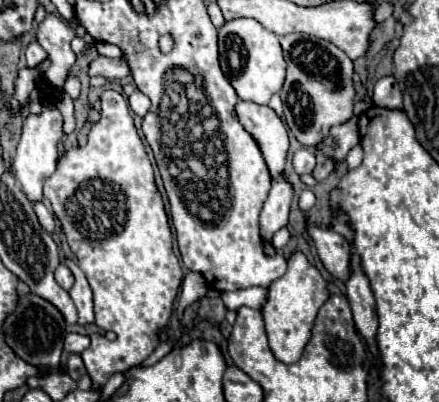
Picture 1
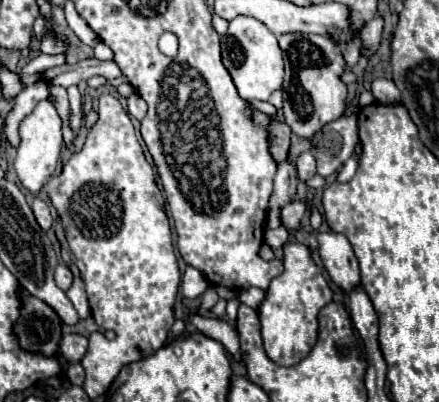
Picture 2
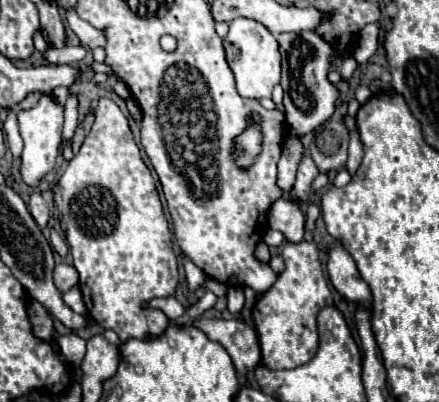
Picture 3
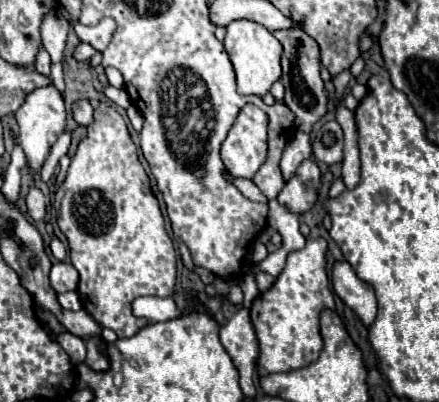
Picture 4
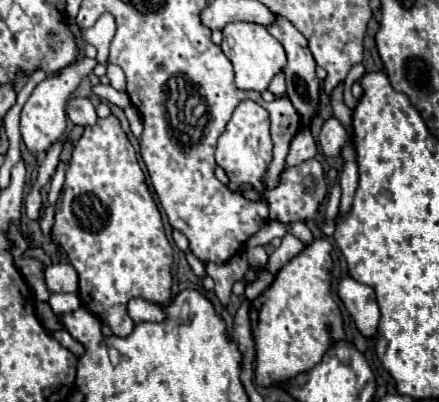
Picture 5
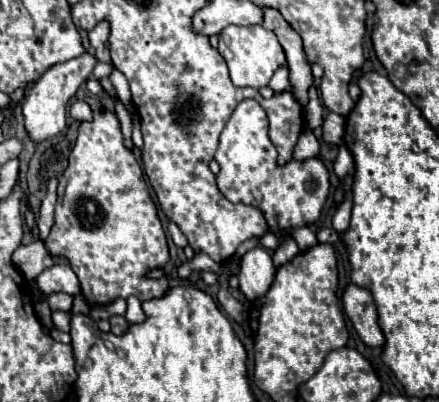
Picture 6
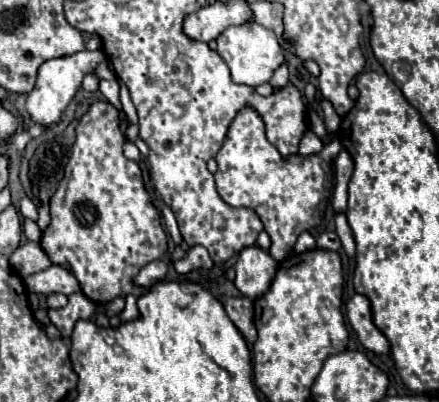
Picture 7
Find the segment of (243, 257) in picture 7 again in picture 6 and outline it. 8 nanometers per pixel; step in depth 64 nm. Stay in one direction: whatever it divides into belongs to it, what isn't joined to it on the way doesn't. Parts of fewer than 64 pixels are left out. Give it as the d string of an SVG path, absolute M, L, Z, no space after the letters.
M256 246L252 250L248 250L242 256L242 264L240 264L240 290L244 292L246 300L254 300L258 296L264 296L274 280L276 268L272 264L272 256L266 248Z

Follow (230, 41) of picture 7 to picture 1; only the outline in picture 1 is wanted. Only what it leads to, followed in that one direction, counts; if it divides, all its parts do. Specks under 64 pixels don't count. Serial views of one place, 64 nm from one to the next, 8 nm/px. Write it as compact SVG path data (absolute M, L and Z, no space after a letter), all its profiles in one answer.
M238 18L226 22L218 30L218 50L220 50L220 68L240 100L268 104L272 94L280 92L286 74L286 62L278 36L268 32L260 22L252 18Z

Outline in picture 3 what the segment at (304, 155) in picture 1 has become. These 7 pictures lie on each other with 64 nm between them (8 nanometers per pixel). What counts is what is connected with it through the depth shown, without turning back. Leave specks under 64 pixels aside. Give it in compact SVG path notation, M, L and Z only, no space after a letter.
M304 156L300 160L300 166L298 166L298 176L296 176L296 188L294 188L294 192L298 196L308 194L310 192L310 184L312 184L312 180L316 176L318 176L318 168L316 168L314 160L310 156Z

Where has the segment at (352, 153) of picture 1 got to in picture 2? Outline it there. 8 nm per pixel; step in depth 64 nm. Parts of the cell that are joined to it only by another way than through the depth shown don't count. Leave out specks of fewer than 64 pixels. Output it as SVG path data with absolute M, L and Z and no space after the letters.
M353 153L338 173L337 180L339 182L348 182L349 180L351 180L359 166L359 161L360 155Z

